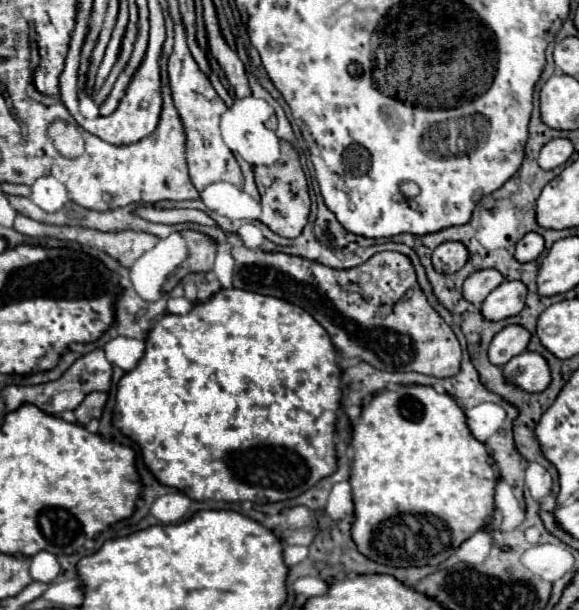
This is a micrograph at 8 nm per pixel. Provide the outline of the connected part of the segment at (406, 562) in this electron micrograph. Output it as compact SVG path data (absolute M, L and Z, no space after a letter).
M417 384L385 390L363 406L351 434L351 446L355 450L349 478L355 502L351 532L359 552L369 560L395 568L437 566L467 538L487 526L495 510L495 486L499 476L485 444L471 434L465 412L451 396Z

